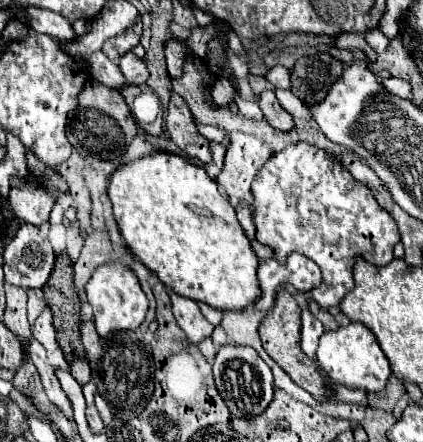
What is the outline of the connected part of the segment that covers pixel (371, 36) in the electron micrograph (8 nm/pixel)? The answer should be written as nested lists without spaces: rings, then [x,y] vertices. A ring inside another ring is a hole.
[[[378,28],[368,30],[368,32],[366,32],[366,40],[368,40],[368,44],[370,44],[372,48],[376,48],[378,52],[384,52],[384,50],[388,48],[388,44],[390,44],[390,40],[384,38],[384,34],[382,34]]]

